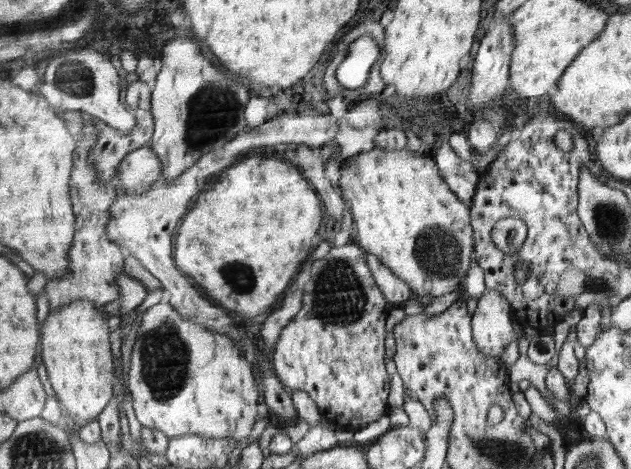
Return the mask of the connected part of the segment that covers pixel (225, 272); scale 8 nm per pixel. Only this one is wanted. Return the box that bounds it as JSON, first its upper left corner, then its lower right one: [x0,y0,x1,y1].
[175,157,324,317]

